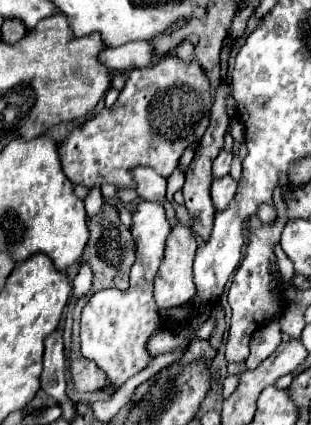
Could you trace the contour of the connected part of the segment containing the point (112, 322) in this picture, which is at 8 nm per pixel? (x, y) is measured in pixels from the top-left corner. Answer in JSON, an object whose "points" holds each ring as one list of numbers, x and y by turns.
{"points":[[141,202,133,214,131,234,135,240,135,264,131,266,131,288,127,292,105,289,93,296,81,314,81,354,93,360,107,376,105,392,117,392,131,376,141,372,151,354,147,342,161,326,161,312,153,297,154,278,163,260,165,240,171,231,161,204]]}

